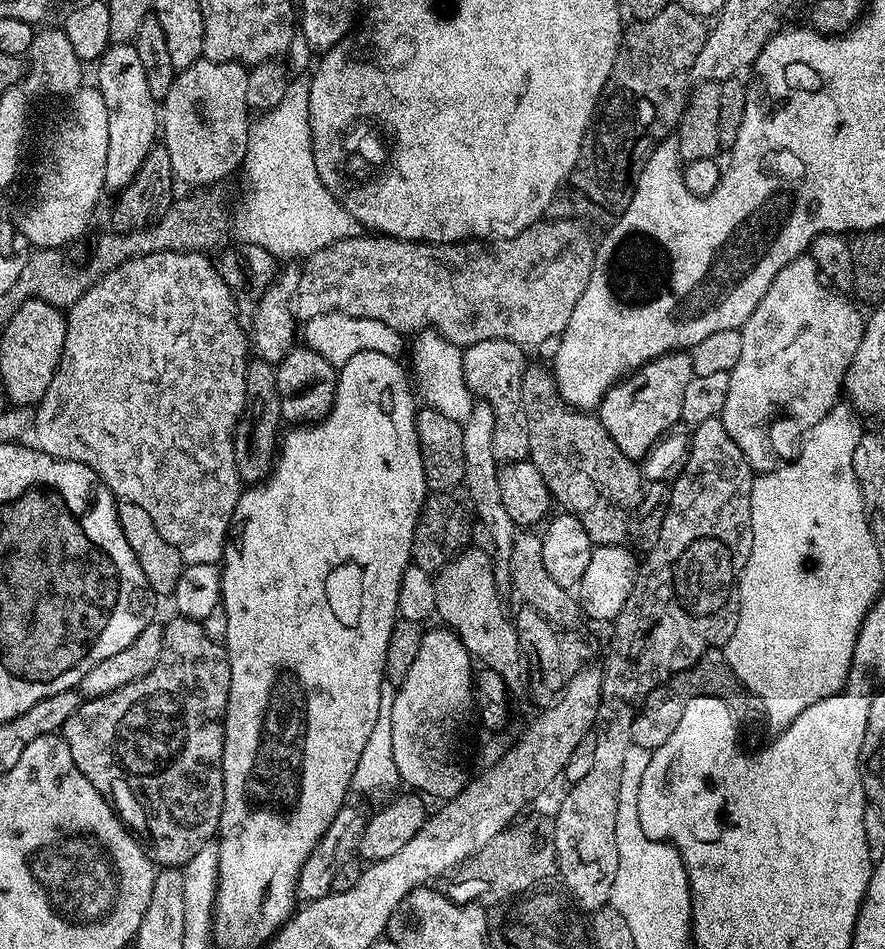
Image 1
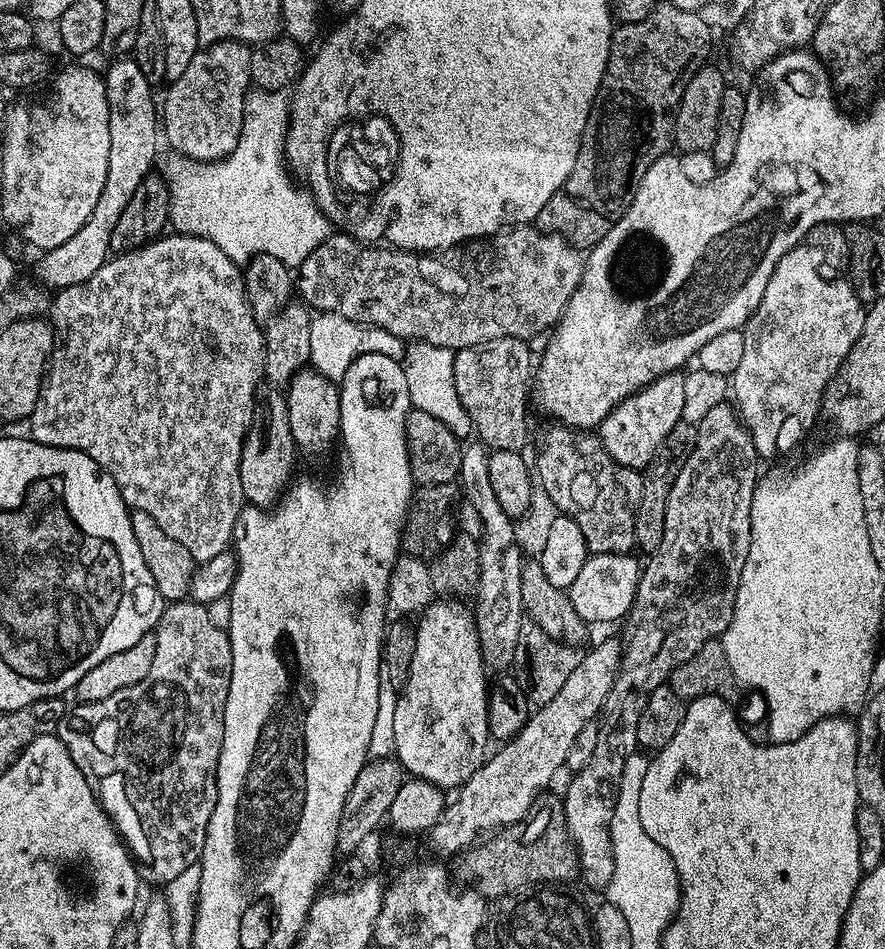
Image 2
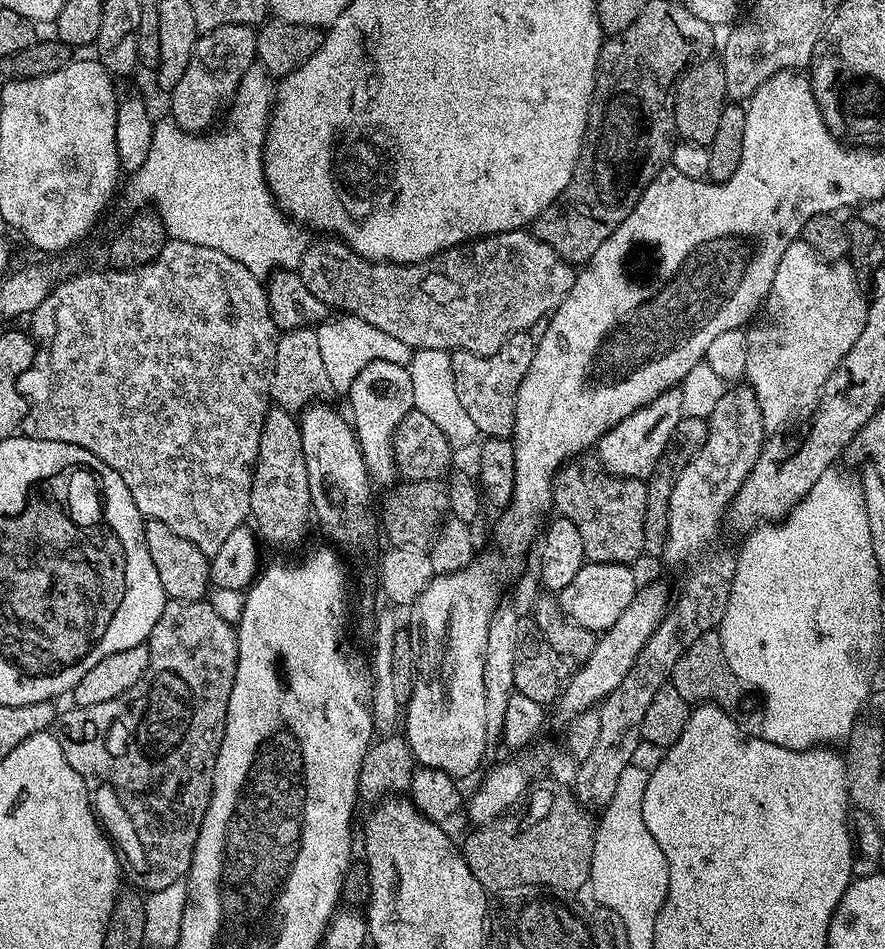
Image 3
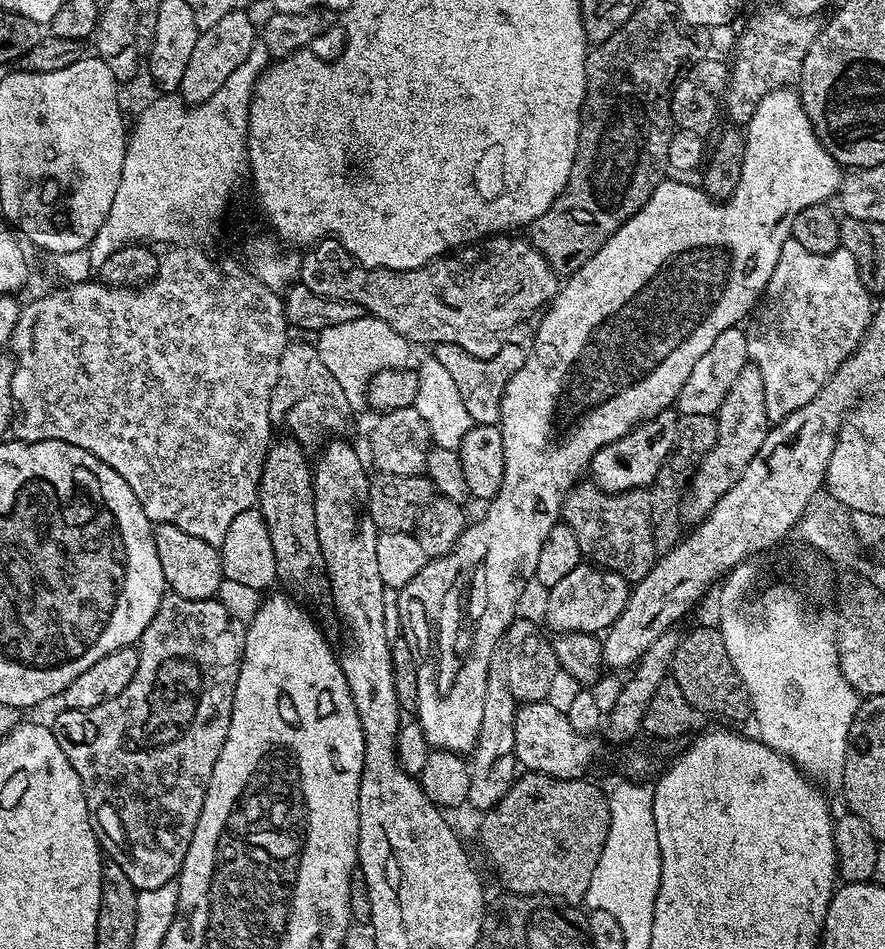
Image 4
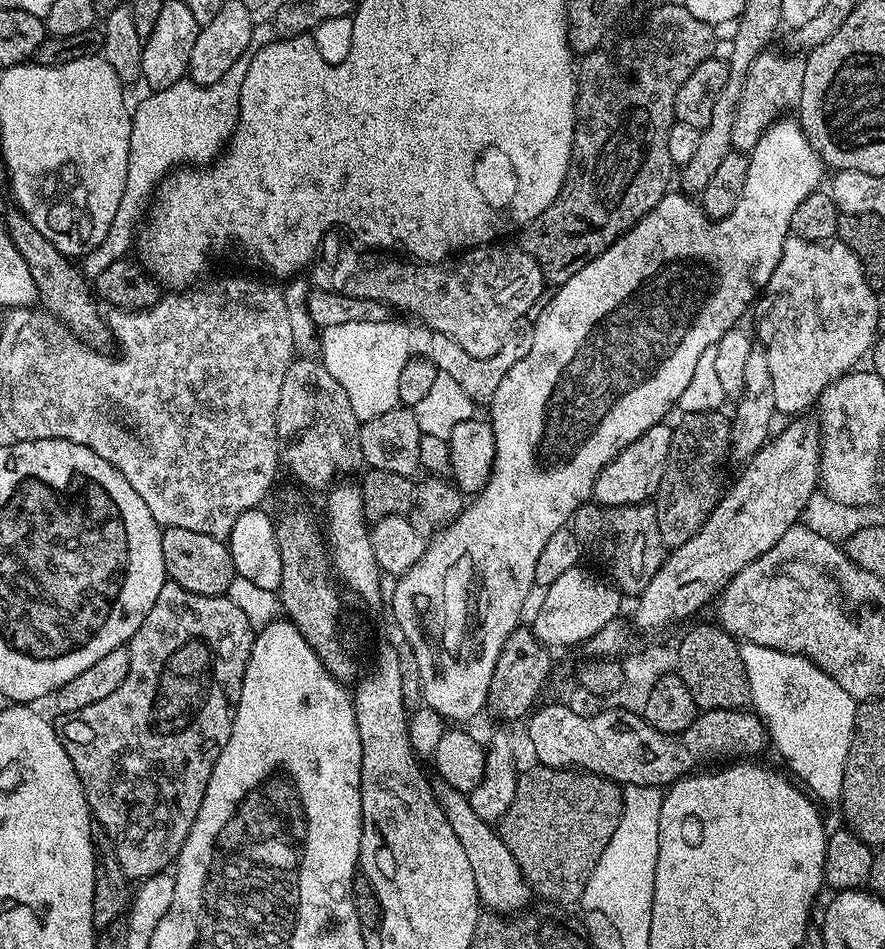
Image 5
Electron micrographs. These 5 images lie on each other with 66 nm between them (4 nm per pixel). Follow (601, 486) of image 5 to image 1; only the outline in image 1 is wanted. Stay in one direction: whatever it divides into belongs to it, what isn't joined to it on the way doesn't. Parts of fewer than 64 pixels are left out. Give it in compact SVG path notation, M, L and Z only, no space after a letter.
M684 350L668 352L625 376L604 395L598 415L610 438L618 442L622 454L631 460L643 461L657 440L681 423L682 398L692 376L691 355Z

